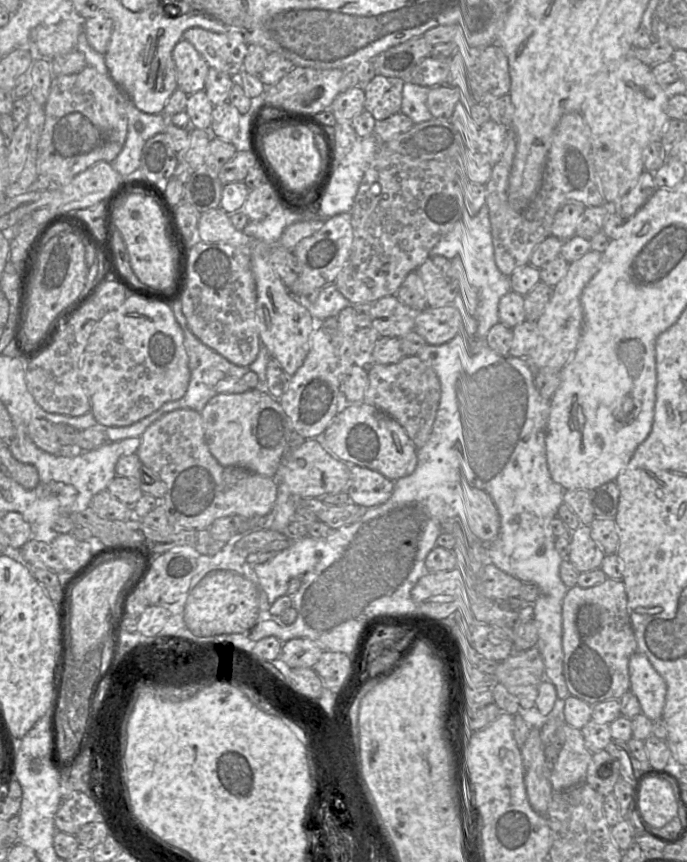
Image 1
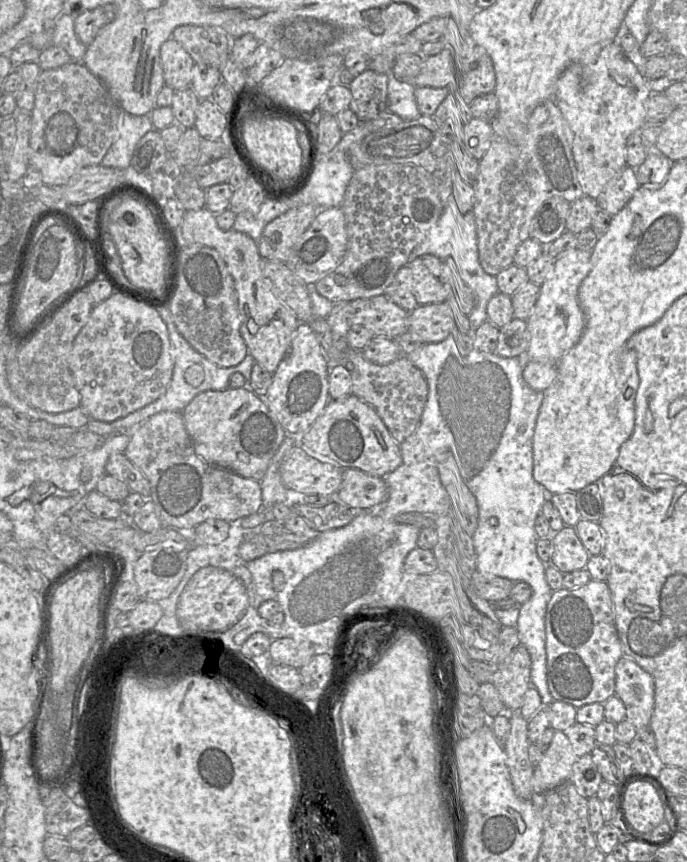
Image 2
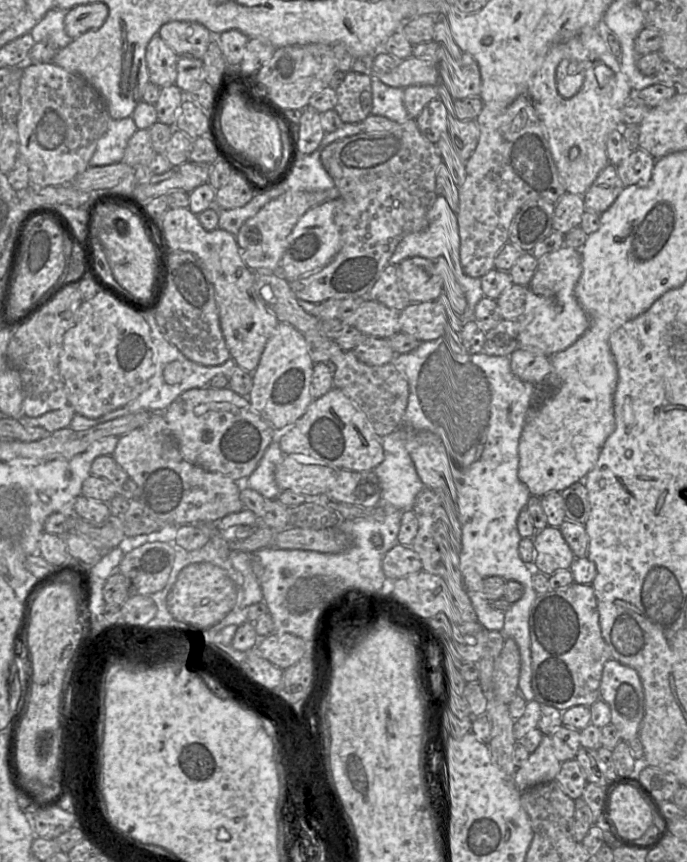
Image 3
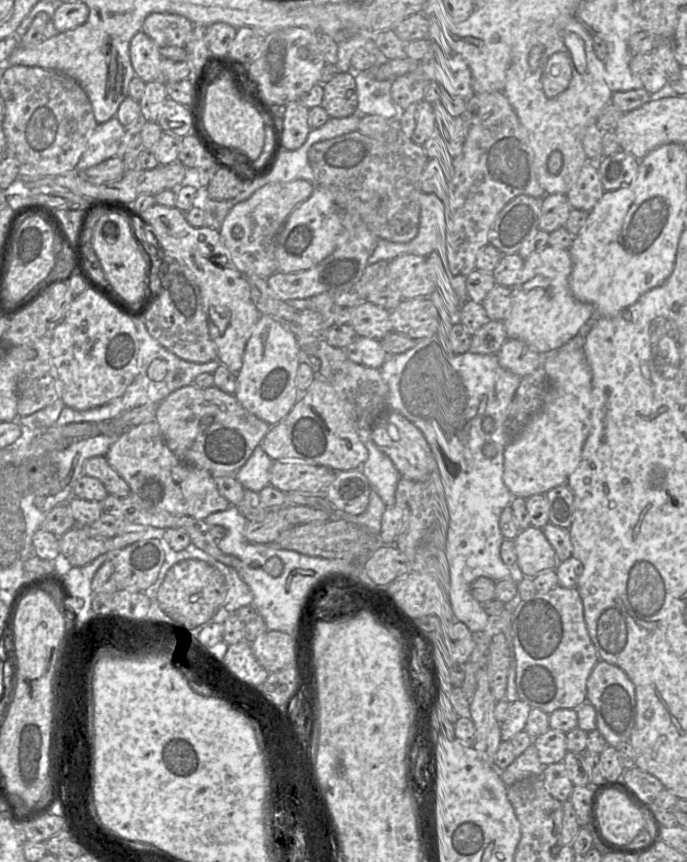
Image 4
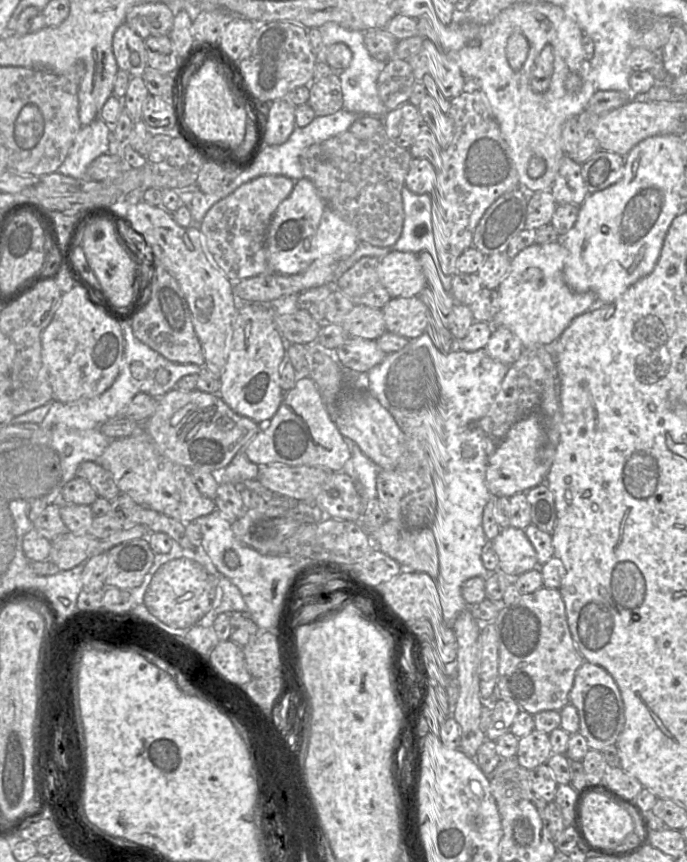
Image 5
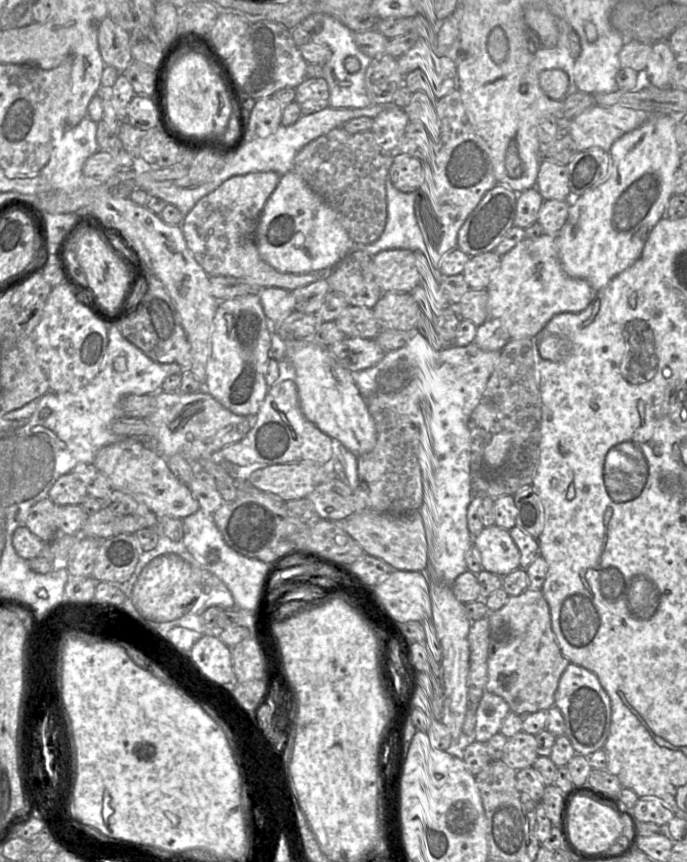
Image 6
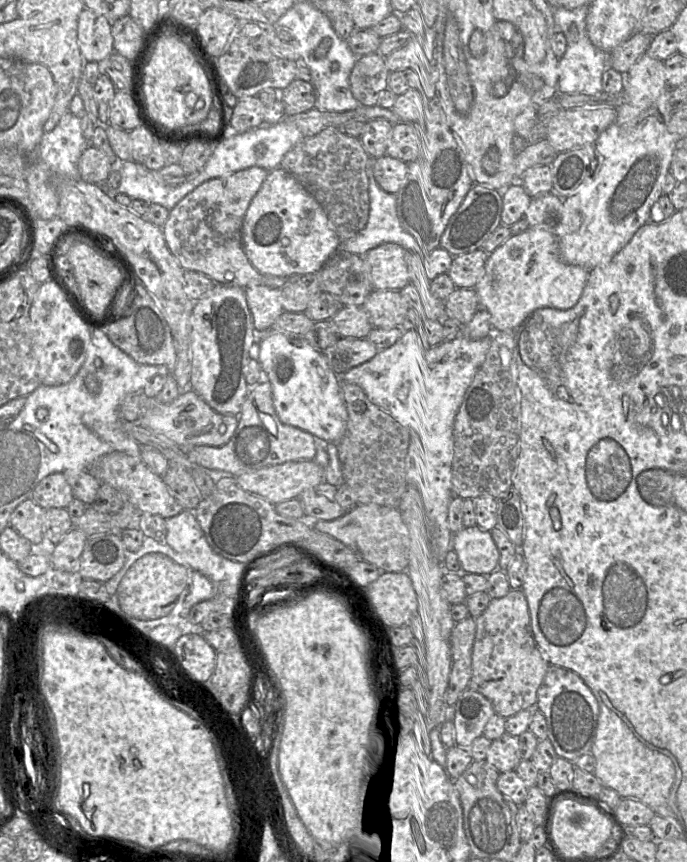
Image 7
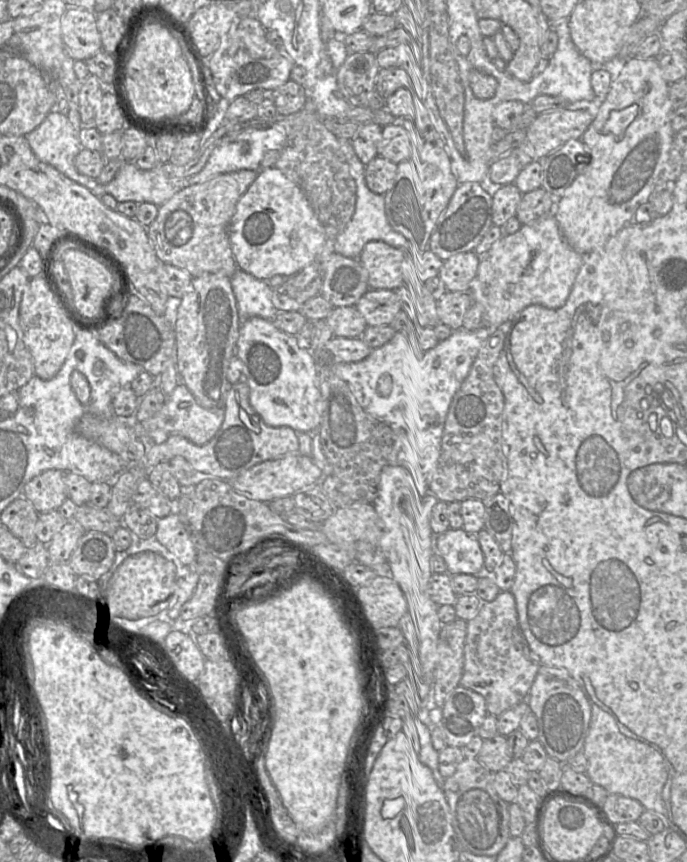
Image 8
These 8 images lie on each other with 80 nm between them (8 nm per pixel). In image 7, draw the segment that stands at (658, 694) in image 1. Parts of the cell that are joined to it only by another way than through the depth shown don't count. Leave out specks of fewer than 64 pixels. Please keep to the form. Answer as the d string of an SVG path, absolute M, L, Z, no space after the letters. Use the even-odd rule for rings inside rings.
M550 666L537 692L535 709L541 712L547 724L547 737L558 758L575 760L590 753L599 719L599 705L591 689L575 672Z

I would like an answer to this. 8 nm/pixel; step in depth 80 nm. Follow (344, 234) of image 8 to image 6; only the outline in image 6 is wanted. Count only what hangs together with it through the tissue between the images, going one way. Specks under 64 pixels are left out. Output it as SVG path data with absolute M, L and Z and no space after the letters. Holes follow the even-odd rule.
M388 188L388 218L378 240L371 244L354 244L352 251L362 251L370 256L389 249L409 249L426 254L426 244L415 216L415 192L402 192Z

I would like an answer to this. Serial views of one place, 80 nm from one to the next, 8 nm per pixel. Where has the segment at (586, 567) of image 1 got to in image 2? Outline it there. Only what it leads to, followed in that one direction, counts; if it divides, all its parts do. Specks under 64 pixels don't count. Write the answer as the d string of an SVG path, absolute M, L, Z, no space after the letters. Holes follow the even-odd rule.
M564 527L552 539L553 554L548 565L563 573L583 570L591 558L574 527Z

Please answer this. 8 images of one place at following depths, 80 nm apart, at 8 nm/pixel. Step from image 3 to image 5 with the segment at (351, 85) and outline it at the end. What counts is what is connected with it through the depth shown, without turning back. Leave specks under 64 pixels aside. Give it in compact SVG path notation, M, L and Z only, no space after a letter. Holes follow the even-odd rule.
M338 74L312 81L309 91L307 104L317 116L330 115L343 109L343 94Z

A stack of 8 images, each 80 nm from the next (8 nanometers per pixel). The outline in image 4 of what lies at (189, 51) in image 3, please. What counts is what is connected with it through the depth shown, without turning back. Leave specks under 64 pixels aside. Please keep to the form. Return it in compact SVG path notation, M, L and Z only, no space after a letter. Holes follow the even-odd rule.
M152 13L142 26L144 32L159 47L184 47L192 38L194 24L187 18L169 13Z

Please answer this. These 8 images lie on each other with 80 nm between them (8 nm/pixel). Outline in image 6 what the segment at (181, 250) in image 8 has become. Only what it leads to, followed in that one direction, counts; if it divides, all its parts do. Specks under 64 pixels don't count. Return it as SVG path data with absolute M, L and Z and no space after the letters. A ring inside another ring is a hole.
M253 172L234 176L223 182L217 189L200 199L184 216L180 228L188 248L209 276L233 277L260 288L282 288L293 291L321 279L326 272L305 274L284 273L273 268L260 255L255 241L255 230L263 208L276 189L280 176L275 172Z

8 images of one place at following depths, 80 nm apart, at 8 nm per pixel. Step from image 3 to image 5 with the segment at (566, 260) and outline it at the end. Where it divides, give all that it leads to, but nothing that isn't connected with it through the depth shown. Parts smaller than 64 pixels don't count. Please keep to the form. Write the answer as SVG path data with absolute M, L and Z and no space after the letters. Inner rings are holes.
M536 243L511 259L509 272L497 288L494 326L509 329L525 347L547 346L557 340L573 319L591 311L595 296L578 293L565 281L566 249L561 243Z

